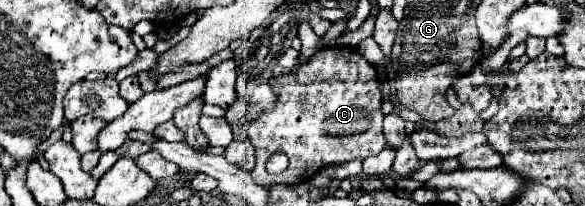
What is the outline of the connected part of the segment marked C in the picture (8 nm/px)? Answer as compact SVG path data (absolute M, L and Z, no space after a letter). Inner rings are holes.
M350 46L322 48L312 56L312 60L302 64L298 72L280 74L278 78L270 80L270 86L274 86L278 94L278 106L272 112L260 116L250 134L250 140L256 148L256 168L252 170L254 182L266 188L274 184L298 184L302 180L312 178L312 174L316 174L324 166L342 164L356 158L364 160L368 156L380 154L380 150L386 146L386 140L382 138L384 116L380 112L382 104L380 104L376 68L356 48ZM272 152L284 152L290 158L290 166L282 174L266 172L264 164Z

